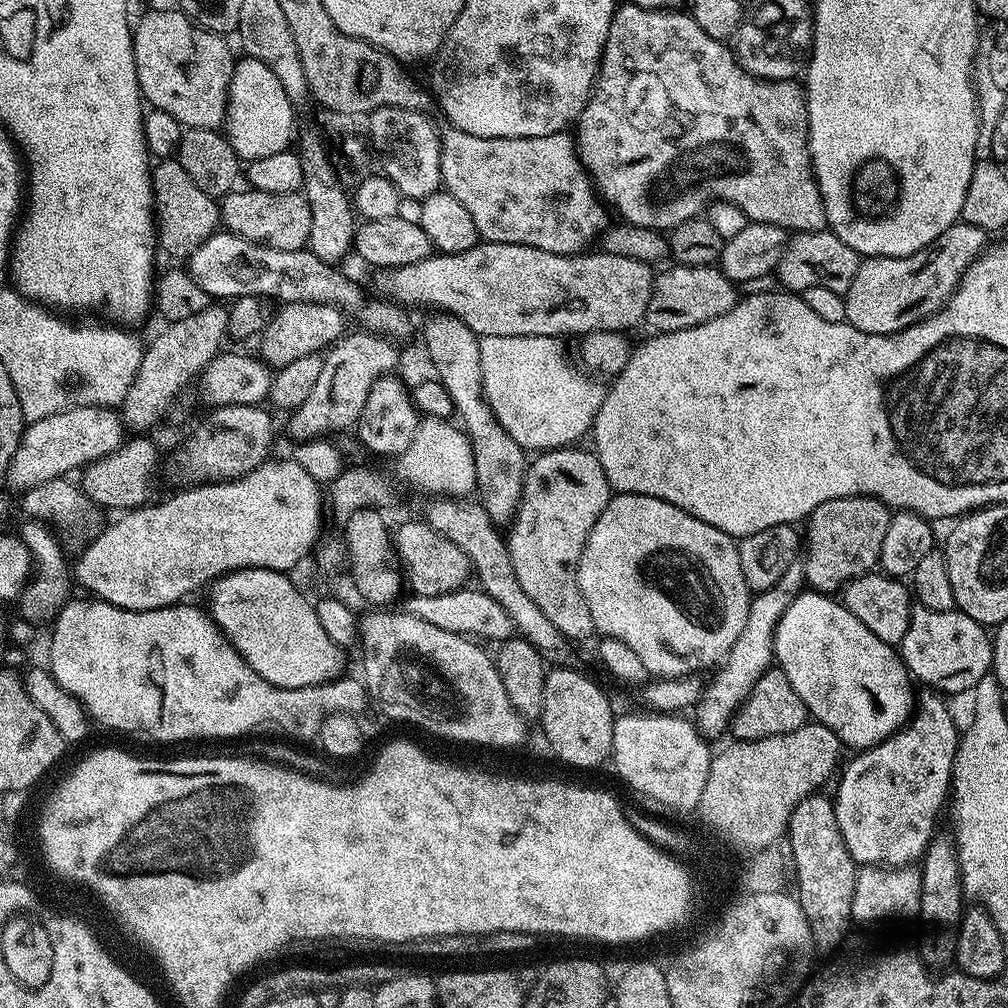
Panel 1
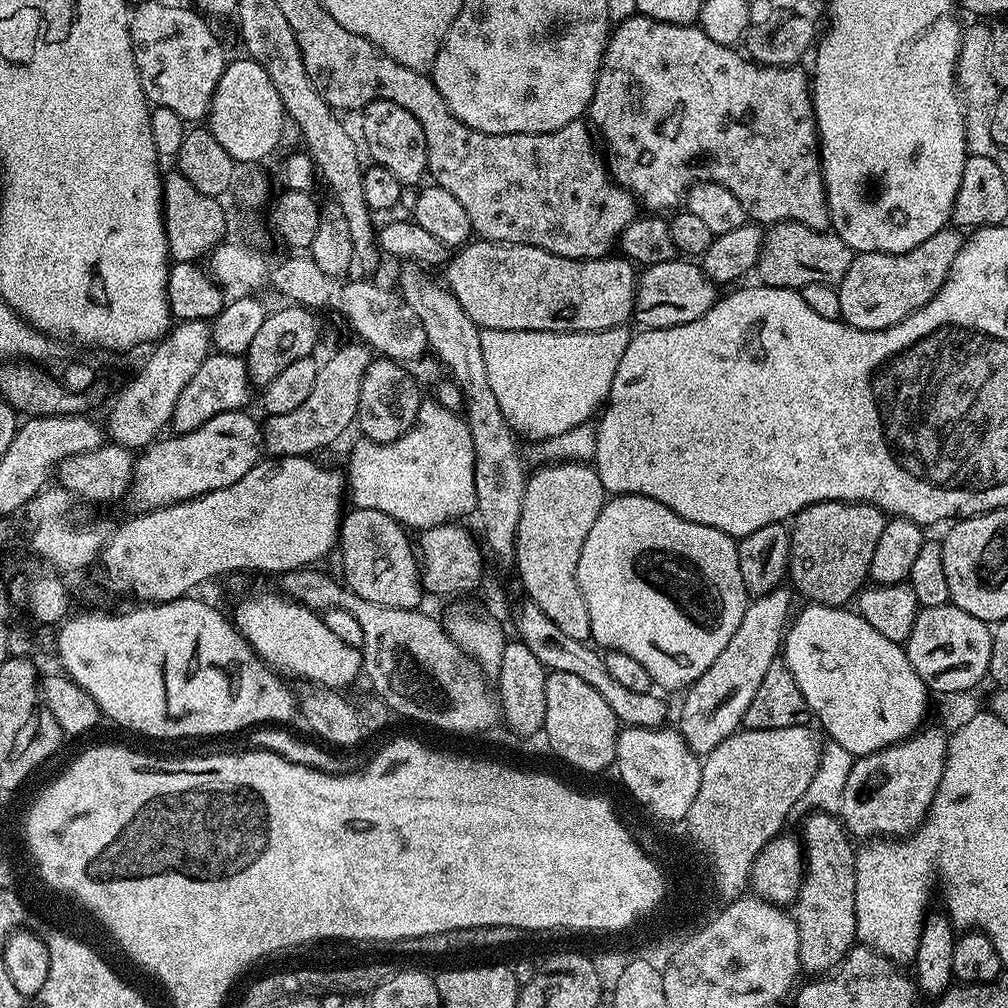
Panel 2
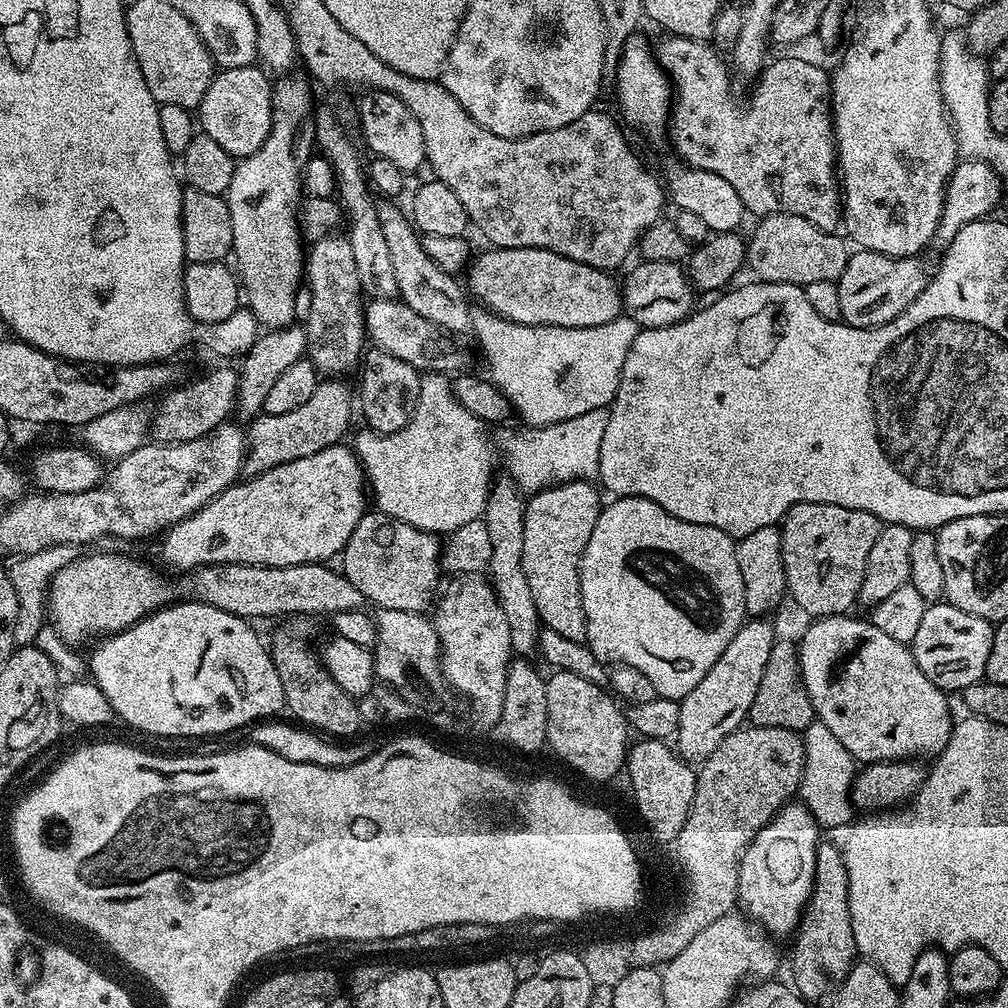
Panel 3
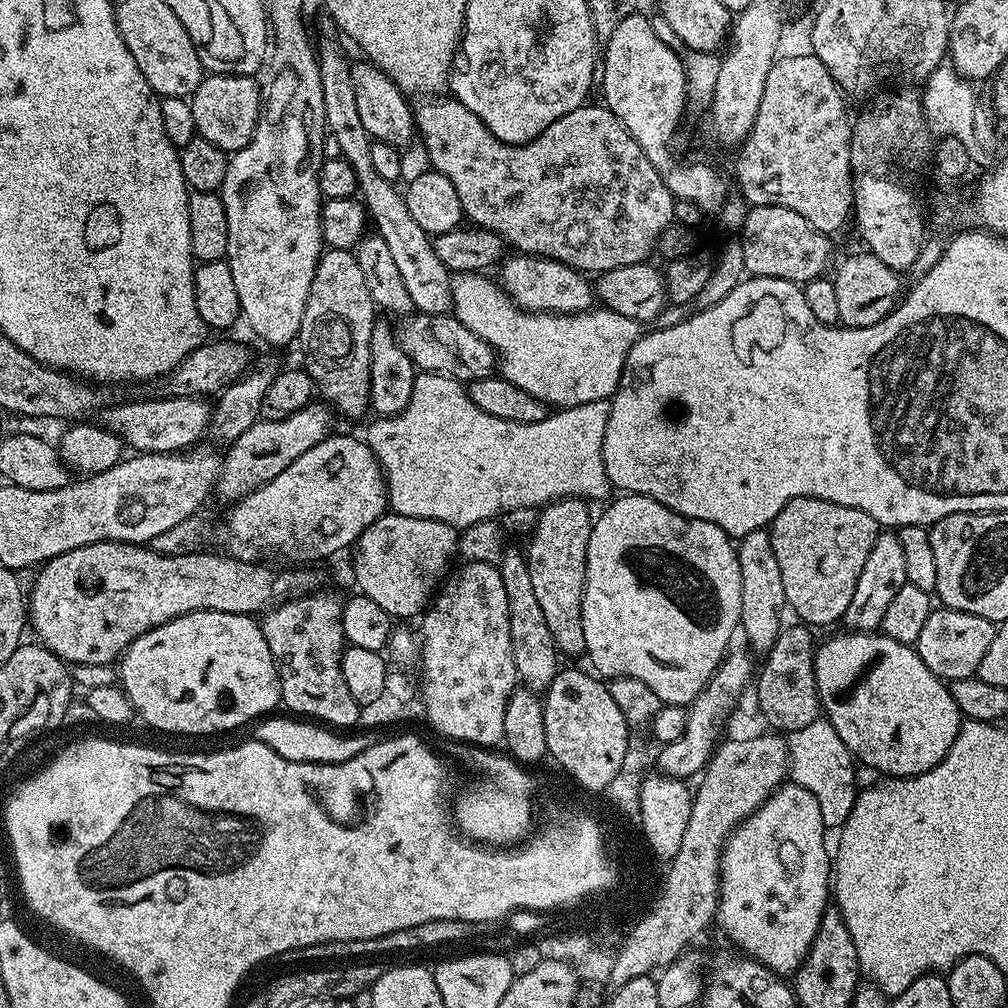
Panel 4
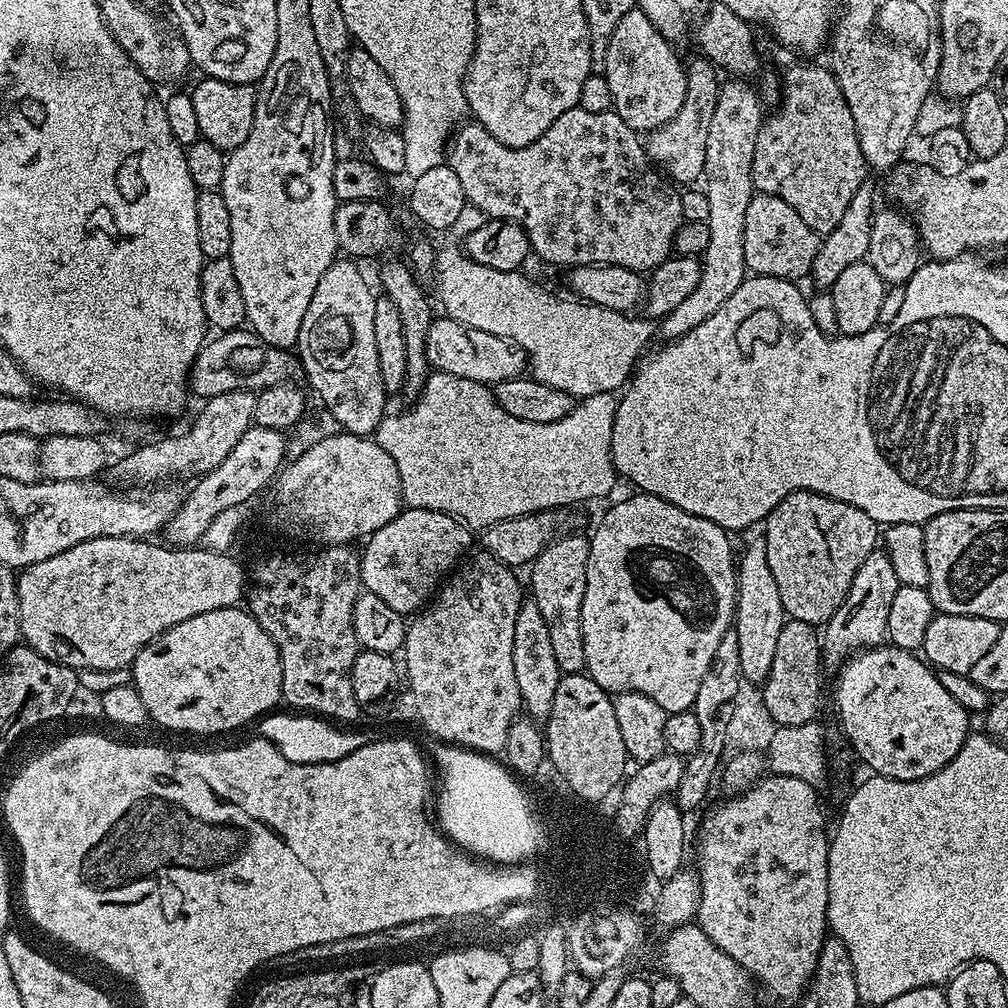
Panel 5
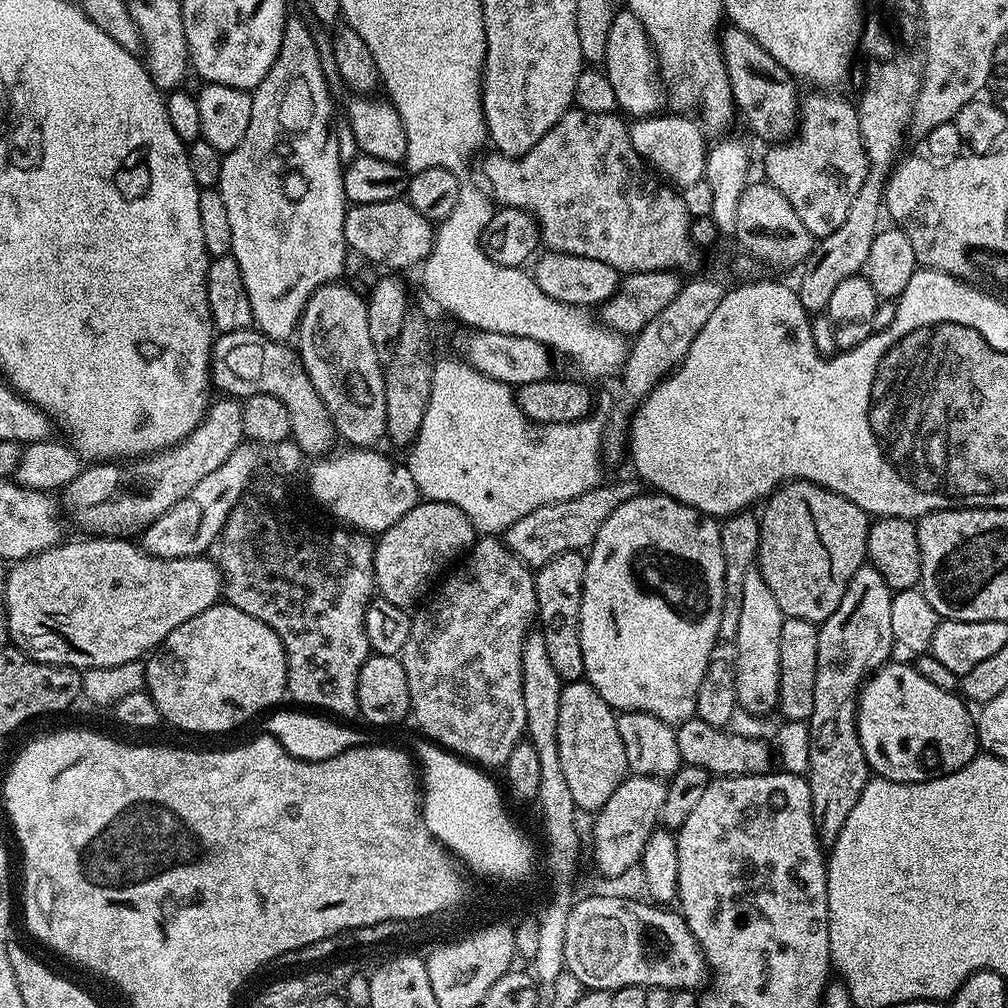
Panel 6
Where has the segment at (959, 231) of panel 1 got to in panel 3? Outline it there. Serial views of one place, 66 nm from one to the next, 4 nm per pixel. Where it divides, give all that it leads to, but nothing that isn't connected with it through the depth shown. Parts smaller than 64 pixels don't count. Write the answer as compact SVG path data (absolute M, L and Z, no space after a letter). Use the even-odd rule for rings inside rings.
M856 250L846 262L838 281L838 298L842 301L840 320L855 328L877 328L902 314L906 306L922 294L930 279L923 259L915 256L887 256L877 252Z

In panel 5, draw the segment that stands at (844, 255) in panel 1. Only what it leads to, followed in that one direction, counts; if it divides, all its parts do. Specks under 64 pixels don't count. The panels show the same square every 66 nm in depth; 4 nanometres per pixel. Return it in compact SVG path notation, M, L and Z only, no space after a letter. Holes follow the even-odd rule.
M753 195L750 206L746 206L746 224L744 226L744 267L749 273L758 276L773 276L779 280L799 281L799 276L807 277L812 271L812 263L820 249L821 237L782 198Z

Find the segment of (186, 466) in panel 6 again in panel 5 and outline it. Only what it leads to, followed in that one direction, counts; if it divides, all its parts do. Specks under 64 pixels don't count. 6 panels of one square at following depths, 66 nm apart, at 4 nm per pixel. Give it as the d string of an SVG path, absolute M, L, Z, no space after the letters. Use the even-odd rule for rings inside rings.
M231 392L207 397L203 401L204 409L196 416L196 421L181 436L168 436L165 440L156 440L145 448L140 448L129 460L120 464L120 472L128 480L152 480L155 476L168 476L171 472L212 472L238 442L242 434L254 424L255 392Z

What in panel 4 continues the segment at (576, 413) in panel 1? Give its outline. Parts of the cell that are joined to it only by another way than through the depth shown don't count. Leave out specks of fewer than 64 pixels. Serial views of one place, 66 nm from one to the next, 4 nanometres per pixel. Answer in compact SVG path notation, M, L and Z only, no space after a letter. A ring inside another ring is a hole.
M457 272L452 276L452 312L497 354L498 372L556 410L608 400L616 393L626 354L642 335L641 321L603 306L587 312L528 312L488 274Z

